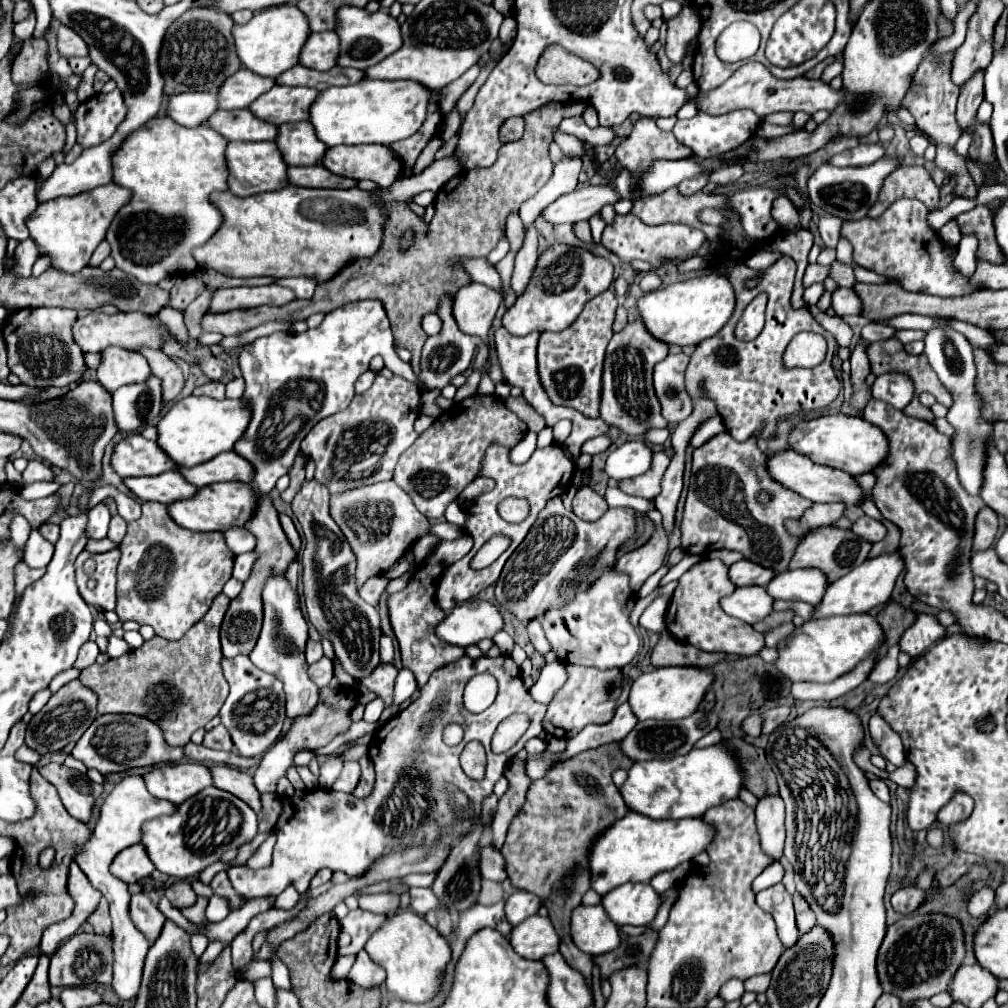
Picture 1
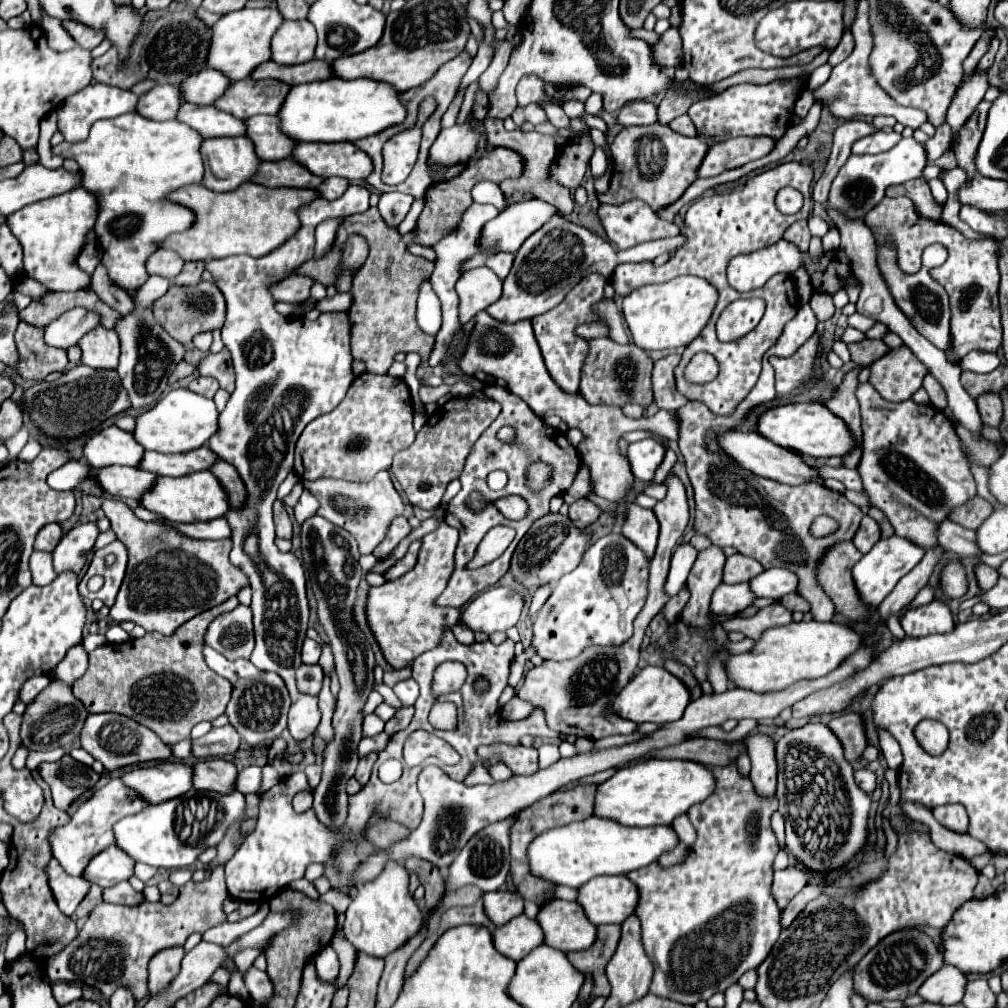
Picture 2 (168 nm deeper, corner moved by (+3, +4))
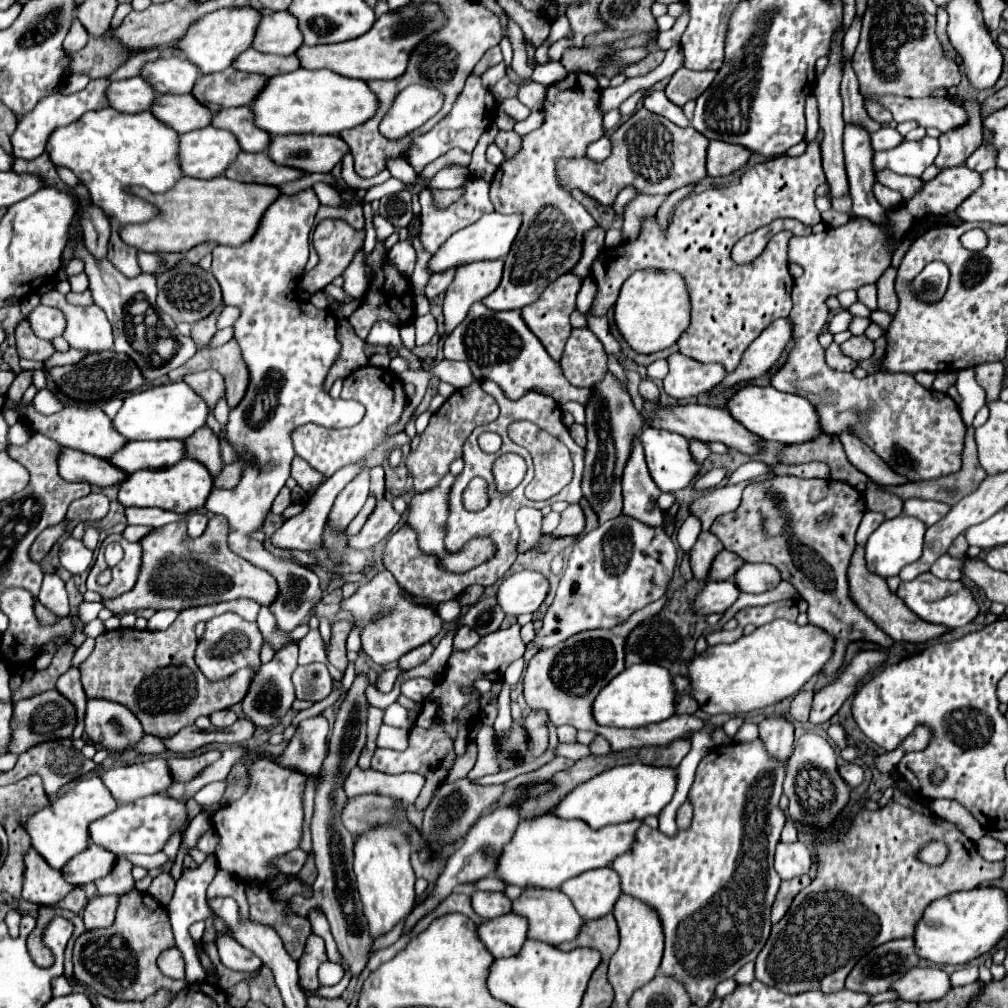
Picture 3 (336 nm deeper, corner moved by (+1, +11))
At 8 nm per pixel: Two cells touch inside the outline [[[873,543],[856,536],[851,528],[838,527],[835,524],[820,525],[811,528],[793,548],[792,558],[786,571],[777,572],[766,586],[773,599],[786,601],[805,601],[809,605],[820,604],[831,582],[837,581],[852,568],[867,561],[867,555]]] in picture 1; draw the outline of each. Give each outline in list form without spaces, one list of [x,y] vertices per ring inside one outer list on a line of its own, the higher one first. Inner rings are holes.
[[[835,524],[820,525],[811,528],[800,540],[797,540],[796,547],[793,548],[792,558],[789,560],[787,570],[804,567],[814,567],[822,571],[830,582],[837,581],[852,568],[867,561],[867,555],[873,543],[856,536],[851,528],[838,527]]]
[[[804,567],[777,572],[766,591],[775,600],[805,601],[816,605],[821,603],[830,585],[828,576],[818,568]]]

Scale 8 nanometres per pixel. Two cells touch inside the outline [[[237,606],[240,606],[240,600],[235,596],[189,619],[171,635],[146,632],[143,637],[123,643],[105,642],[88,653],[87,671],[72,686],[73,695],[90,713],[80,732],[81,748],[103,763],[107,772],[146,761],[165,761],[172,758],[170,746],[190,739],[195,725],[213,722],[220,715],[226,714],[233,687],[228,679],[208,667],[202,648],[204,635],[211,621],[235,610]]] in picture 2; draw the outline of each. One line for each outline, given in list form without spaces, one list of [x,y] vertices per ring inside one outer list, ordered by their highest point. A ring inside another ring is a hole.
[[[238,596],[189,619],[177,628],[173,634],[165,636],[157,632],[146,632],[143,637],[123,643],[101,644],[92,653],[88,653],[87,671],[72,686],[72,693],[83,703],[90,714],[118,713],[137,721],[157,734],[165,745],[176,745],[190,739],[191,730],[202,722],[213,722],[220,715],[226,714],[233,687],[225,677],[211,670],[203,658],[204,635],[217,616],[233,611],[240,606]]]
[[[118,713],[89,714],[80,732],[80,745],[95,760],[103,763],[107,772],[121,770],[136,763],[165,761],[172,758],[170,746],[162,743],[157,734]]]

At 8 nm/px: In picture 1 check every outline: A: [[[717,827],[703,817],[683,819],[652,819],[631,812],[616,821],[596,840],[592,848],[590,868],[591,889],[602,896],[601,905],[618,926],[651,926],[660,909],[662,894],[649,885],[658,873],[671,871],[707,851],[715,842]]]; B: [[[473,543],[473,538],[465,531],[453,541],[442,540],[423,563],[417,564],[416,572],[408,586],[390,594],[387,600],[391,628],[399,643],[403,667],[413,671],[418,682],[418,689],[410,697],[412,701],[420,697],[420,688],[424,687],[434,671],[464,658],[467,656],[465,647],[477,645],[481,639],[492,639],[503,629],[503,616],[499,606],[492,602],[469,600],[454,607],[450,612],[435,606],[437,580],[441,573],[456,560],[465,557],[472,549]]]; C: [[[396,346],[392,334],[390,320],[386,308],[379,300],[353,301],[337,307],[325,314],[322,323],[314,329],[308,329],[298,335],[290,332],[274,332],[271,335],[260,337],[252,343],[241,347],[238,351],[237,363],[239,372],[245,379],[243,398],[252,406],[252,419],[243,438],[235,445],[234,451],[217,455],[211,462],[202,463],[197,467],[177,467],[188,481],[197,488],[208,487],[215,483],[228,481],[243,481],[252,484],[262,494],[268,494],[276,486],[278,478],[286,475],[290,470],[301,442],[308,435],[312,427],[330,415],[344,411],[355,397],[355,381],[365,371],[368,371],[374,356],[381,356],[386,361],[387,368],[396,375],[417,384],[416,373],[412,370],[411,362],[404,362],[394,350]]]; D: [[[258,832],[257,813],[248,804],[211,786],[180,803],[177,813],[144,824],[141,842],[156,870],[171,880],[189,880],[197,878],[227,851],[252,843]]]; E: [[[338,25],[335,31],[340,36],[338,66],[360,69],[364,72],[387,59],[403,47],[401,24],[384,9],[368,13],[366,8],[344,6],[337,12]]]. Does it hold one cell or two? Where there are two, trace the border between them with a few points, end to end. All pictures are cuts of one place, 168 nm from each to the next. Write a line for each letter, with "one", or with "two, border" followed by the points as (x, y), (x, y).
A: two, border (648, 883), (626, 882), (616, 886), (602, 896)
B: two, border (445, 612), (432, 629), (434, 634), (441, 641), (464, 648)
C: two, border (235, 449), (253, 464), (255, 470), (254, 481)
D: one
E: one

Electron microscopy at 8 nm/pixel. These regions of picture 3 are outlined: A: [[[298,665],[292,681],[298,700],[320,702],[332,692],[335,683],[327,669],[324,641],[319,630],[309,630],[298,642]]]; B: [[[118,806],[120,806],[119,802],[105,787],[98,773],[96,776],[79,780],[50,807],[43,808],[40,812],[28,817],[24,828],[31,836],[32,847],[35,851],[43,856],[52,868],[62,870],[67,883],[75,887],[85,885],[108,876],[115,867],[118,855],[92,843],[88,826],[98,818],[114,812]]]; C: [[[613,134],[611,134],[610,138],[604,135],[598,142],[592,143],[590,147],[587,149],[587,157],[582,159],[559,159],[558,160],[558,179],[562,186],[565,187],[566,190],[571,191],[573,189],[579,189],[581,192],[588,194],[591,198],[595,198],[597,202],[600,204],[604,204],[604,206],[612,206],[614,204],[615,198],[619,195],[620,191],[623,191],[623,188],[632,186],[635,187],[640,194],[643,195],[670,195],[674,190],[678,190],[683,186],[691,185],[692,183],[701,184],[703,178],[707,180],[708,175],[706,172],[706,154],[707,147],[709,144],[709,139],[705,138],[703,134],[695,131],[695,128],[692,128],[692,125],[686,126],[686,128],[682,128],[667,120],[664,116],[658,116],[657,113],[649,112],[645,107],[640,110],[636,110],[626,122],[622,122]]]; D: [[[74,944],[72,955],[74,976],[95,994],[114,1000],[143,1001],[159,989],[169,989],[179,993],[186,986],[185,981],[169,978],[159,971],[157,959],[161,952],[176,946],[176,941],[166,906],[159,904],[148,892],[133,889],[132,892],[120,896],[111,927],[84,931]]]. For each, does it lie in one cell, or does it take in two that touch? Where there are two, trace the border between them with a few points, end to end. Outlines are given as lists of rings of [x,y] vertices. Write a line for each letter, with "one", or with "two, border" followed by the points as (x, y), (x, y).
A: two, border (327, 663), (315, 661), (298, 665)
B: two, border (91, 842), (82, 851), (73, 855), (62, 866), (62, 869)
C: two, border (610, 138), (611, 151), (605, 159), (594, 162), (587, 157)
D: one

